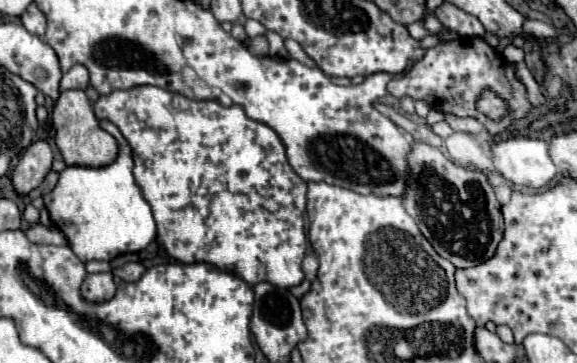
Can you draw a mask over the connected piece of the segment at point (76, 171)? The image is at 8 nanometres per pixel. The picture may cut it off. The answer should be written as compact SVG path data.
M101 121L101 127L105 127L105 131L119 143L115 161L103 167L67 167L59 175L55 189L45 195L45 207L51 221L63 231L69 247L83 263L93 259L113 261L121 253L137 253L155 241L155 219L151 207L133 179L131 147L113 123Z

